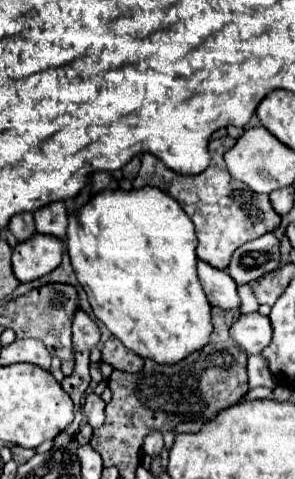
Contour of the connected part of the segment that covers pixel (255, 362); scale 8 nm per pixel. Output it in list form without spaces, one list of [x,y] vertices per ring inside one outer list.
[[[262,354],[248,356],[248,380],[250,380],[250,388],[256,388],[256,386],[276,388],[276,378],[268,370],[268,364]]]

